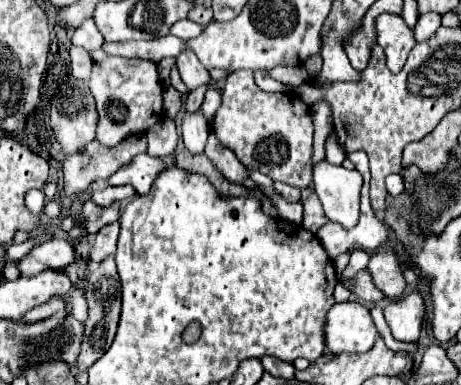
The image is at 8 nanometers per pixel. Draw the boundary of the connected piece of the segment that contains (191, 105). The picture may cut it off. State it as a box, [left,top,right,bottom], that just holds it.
[185,88,207,114]

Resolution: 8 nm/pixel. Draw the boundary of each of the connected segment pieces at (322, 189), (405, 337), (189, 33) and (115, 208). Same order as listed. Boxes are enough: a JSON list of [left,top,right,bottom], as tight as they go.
[[313,160,361,230],[385,292,425,342],[169,20,203,40],[83,200,121,236]]

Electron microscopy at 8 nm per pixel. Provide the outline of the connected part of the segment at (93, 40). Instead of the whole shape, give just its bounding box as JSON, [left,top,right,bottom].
[71,20,105,50]

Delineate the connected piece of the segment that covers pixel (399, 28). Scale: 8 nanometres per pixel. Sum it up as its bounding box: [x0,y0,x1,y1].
[377,14,417,72]

